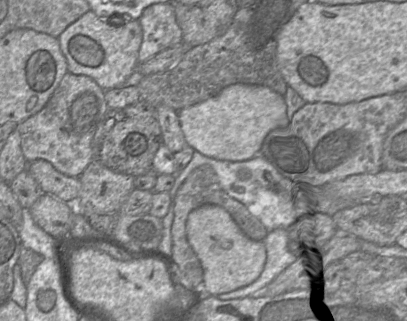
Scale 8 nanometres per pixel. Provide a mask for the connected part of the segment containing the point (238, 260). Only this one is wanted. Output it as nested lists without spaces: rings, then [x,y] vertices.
[[[202,205],[188,215],[187,240],[203,269],[205,290],[213,296],[245,287],[255,281],[266,261],[266,249],[262,241],[248,238],[231,215],[221,206]]]

